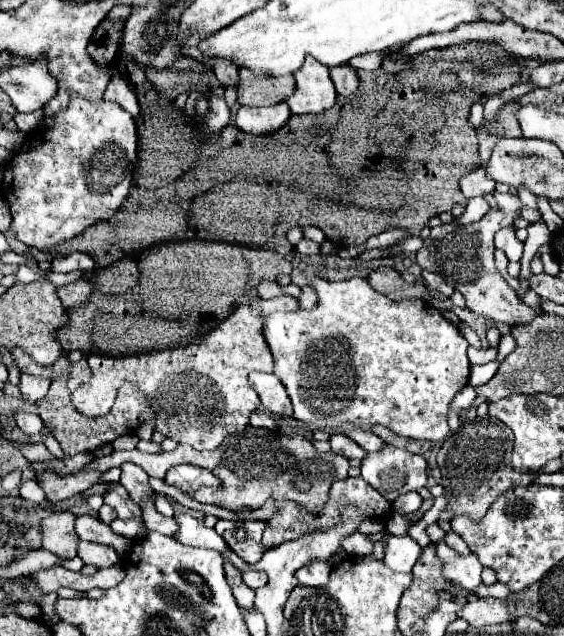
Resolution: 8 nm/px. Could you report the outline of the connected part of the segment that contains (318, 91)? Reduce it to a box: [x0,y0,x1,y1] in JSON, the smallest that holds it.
[285,56,337,114]

